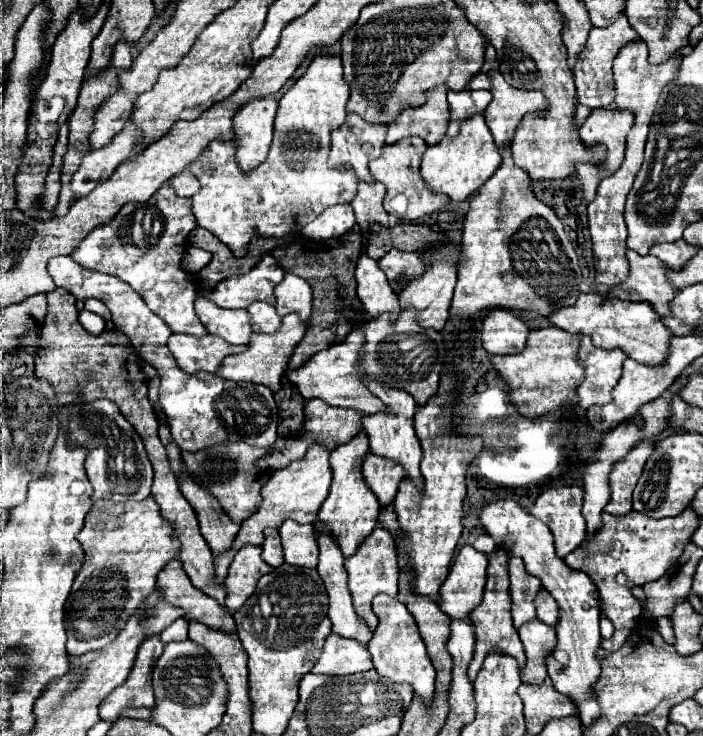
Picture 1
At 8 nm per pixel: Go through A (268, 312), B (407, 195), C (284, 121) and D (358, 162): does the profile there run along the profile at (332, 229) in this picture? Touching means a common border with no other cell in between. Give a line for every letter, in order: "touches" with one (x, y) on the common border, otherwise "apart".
A: apart
B: apart
C: touches (321, 212)
D: apart

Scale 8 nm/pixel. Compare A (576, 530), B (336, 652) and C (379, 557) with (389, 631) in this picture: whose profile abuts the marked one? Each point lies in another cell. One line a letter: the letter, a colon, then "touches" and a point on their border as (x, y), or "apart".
A: apart
B: touches (371, 657)
C: touches (372, 607)

